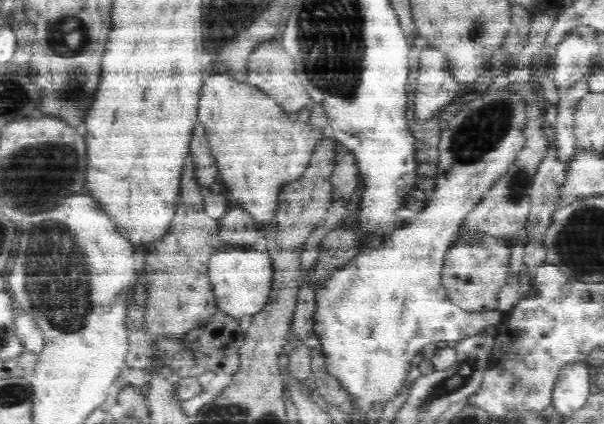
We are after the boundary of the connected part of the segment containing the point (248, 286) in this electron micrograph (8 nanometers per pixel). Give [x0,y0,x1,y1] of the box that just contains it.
[208,247,274,322]

